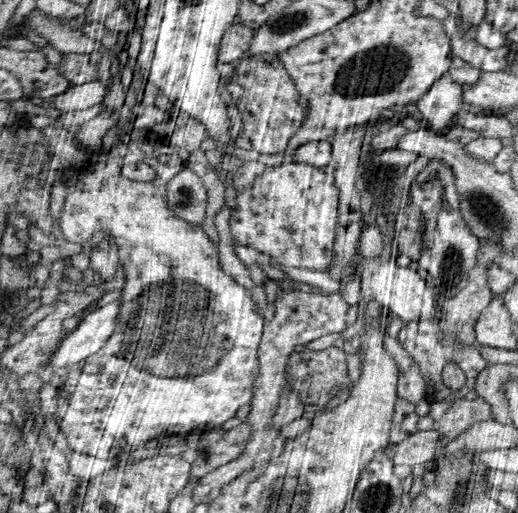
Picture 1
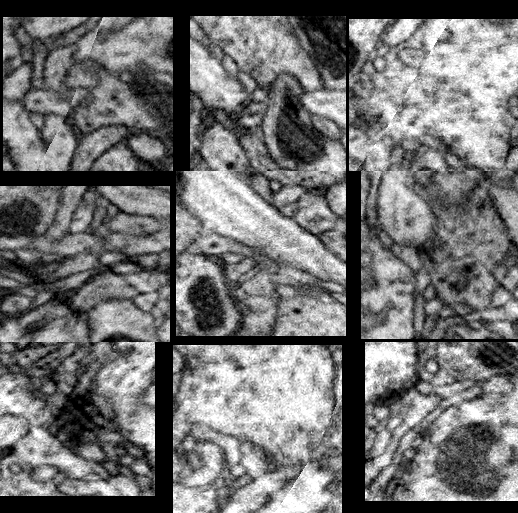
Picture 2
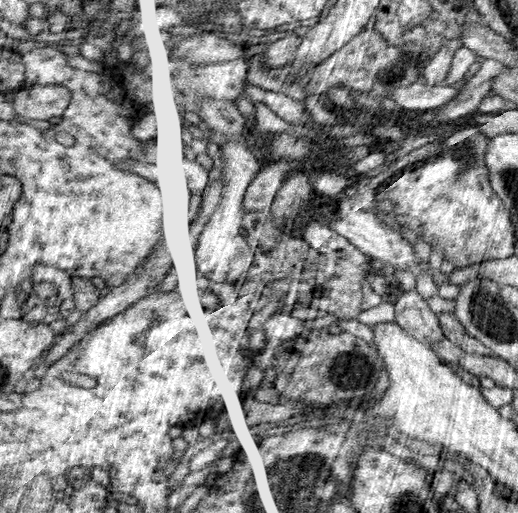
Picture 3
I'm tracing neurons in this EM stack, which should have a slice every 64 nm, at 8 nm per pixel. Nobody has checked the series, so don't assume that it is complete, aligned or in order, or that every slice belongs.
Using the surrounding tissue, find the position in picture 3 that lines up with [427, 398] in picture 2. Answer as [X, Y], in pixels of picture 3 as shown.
[254, 419]

